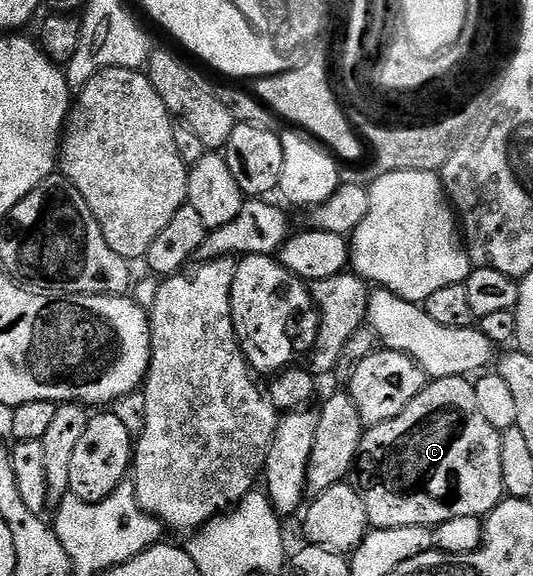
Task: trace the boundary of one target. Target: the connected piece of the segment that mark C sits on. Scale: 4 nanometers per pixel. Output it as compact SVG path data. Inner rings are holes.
M436 377L433 378L396 419L388 419L388 423L371 425L362 434L362 442L358 448L358 457L354 461L352 470L352 484L354 490L364 499L364 507L368 511L368 519L375 529L391 529L392 527L416 527L417 525L428 525L437 527L443 525L448 519L464 519L465 517L485 518L504 499L506 488L504 487L504 470L500 467L500 439L502 434L492 423L484 419L480 411L474 381L465 377Z

